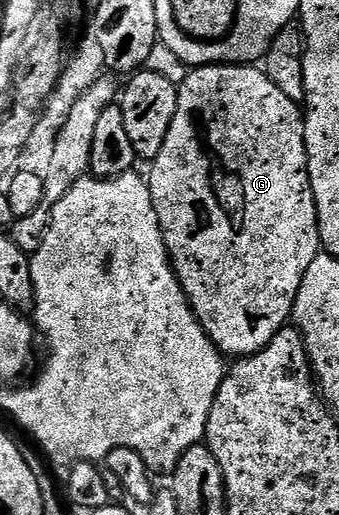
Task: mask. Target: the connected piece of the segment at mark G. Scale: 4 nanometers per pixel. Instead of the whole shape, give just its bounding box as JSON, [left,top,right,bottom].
[148,65,322,357]

